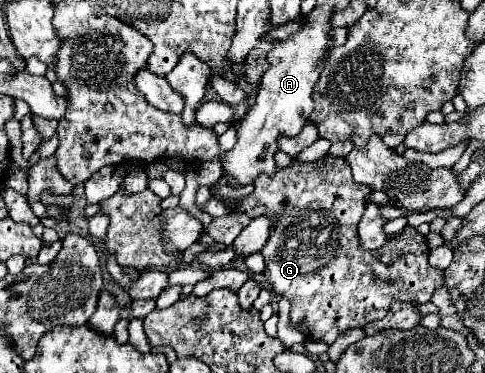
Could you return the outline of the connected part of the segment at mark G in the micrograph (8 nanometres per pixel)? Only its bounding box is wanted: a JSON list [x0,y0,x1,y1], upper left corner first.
[236,155,444,345]

